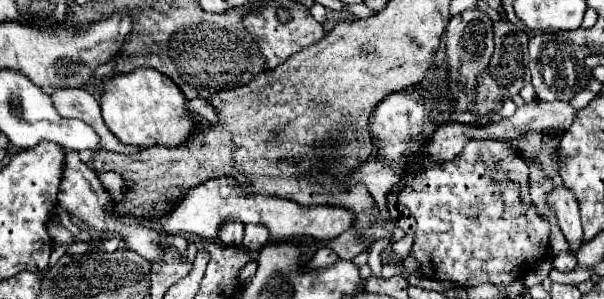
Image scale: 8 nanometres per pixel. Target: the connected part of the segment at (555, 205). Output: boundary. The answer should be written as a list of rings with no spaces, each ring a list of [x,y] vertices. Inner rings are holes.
[[[565,185],[555,187],[545,197],[547,197],[549,209],[555,213],[555,219],[559,223],[563,235],[569,241],[571,251],[577,253],[581,249],[581,245],[583,245],[583,241],[581,241],[583,229],[581,229],[581,221],[579,221],[577,197],[573,197],[573,191],[569,187],[565,187]]]

